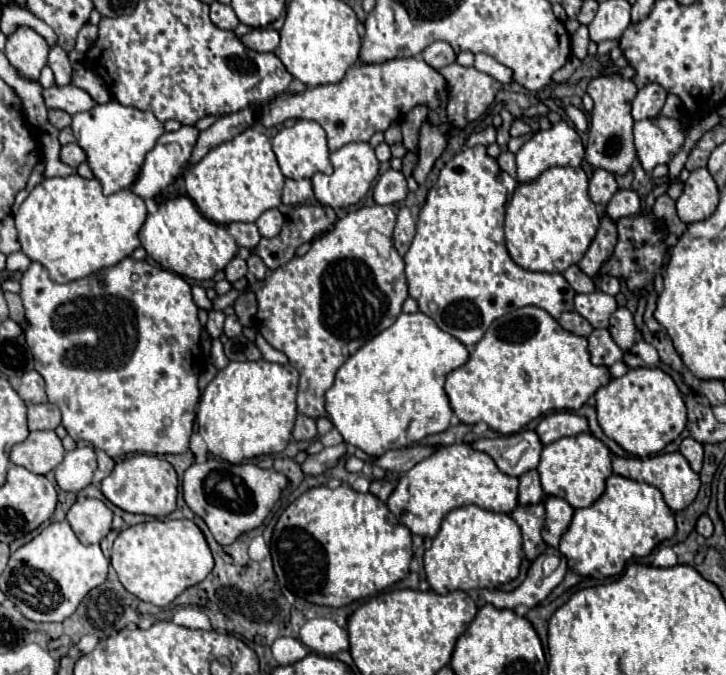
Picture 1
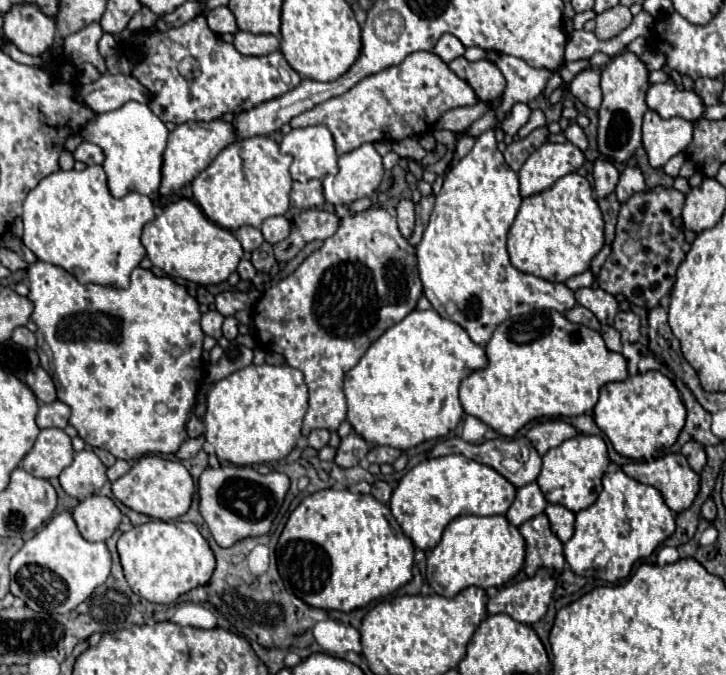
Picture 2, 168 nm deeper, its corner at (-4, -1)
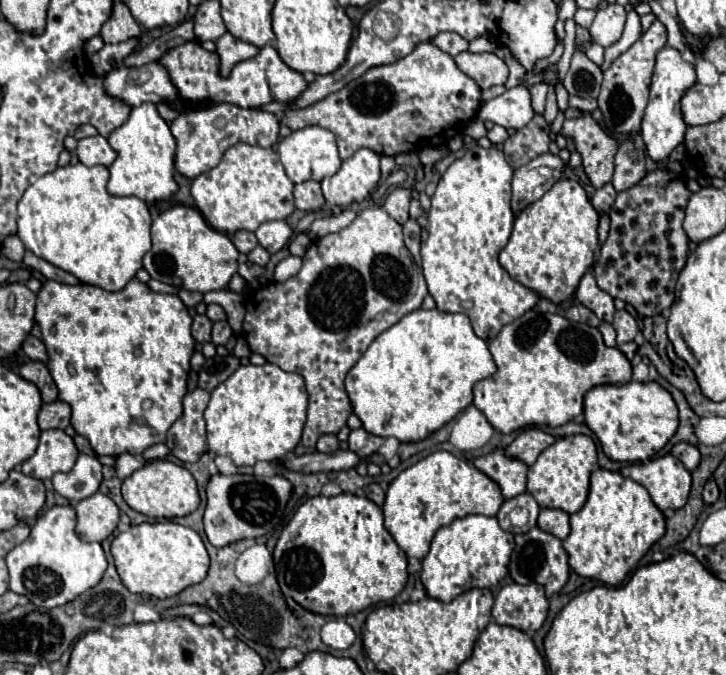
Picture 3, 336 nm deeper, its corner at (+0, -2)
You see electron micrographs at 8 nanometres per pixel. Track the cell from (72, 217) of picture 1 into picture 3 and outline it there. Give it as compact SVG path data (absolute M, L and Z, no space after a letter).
M68 164L38 178L18 202L18 238L26 250L74 274L80 282L108 292L122 290L142 268L142 256L151 248L152 218L147 204L136 196L110 196L106 192L106 166Z

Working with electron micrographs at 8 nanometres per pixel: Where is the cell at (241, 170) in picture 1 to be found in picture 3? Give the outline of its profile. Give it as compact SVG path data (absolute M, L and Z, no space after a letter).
M234 144L224 152L216 168L194 178L190 192L206 222L232 236L238 230L254 232L262 222L284 220L290 216L294 210L292 188L294 184L286 176L284 166L272 148Z

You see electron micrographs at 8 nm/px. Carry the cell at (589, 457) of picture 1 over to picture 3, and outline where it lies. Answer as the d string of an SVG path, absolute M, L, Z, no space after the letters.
M564 436L548 446L528 470L528 492L542 508L558 508L568 514L578 512L588 498L590 474L598 462L596 444L590 436Z

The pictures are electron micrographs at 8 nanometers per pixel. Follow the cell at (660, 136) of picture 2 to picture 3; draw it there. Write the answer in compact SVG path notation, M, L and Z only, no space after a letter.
M666 46L656 54L656 66L654 66L654 76L652 76L652 86L650 86L650 102L646 106L646 114L642 120L642 138L648 150L648 156L654 162L660 162L664 158L668 158L668 154L684 140L684 132L686 132L686 124L682 120L682 112L680 112L680 98L682 94L696 84L696 72L694 66L684 62L680 52Z

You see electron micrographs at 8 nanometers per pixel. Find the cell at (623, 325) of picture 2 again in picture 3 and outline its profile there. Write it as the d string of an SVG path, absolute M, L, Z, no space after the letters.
M618 310L618 312L616 312L612 326L614 326L616 332L618 332L618 336L616 336L616 344L618 344L618 346L624 344L624 342L634 340L634 336L638 334L636 320L634 320L626 310Z

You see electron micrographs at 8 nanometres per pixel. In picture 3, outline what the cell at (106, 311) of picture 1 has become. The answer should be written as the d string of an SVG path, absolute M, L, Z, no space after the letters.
M132 278L120 292L106 292L88 284L62 284L44 280L36 294L36 322L48 352L48 370L60 392L60 400L72 408L72 426L84 436L96 454L140 456L150 446L164 442L168 428L180 418L182 398L188 390L186 378L196 340L192 338L192 318L184 302L174 294L158 294L148 284Z

